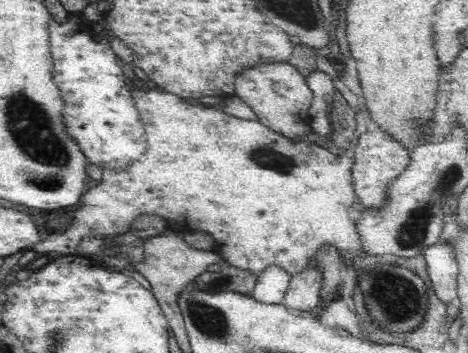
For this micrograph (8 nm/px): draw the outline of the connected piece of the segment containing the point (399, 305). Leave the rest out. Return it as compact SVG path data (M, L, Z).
M159 89L147 92L133 90L132 94L147 133L149 148L146 156L142 156L138 164L130 166L128 172L116 174L106 170L102 174L102 182L91 188L81 199L80 210L78 214L75 212L72 226L62 235L48 237L30 246L29 251L45 255L72 255L77 249L79 240L89 232L116 234L118 243L134 244L136 238L129 231L129 226L142 212L158 212L162 218L170 218L167 224L179 222L181 225L182 222L182 226L186 226L180 228L179 224L173 224L169 229L176 228L182 232L202 231L209 234L214 242L212 251L217 253L220 262L234 268L252 270L257 276L272 264L278 264L292 276L313 262L314 249L320 243L334 243L339 252L353 262L354 268L358 271L358 286L362 280L362 288L370 290L370 294L364 296L364 300L366 306L370 306L368 310L372 312L372 316L392 332L408 330L406 332L408 334L414 331L426 310L426 295L422 281L408 270L388 264L370 269L369 264L363 267L354 263L354 259L364 256L357 254L357 236L347 212L355 199L351 190L350 167L353 161L350 158L334 160L334 156L330 156L326 148L320 147L317 143L311 144L309 141L290 145L286 139L274 137L258 121L235 118L225 114L219 107L188 103L186 99Z

